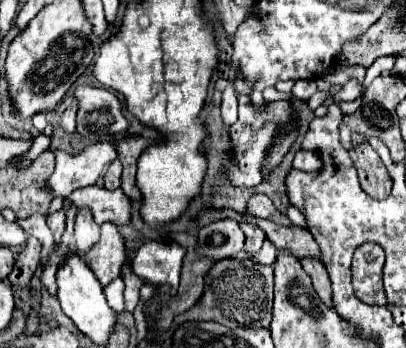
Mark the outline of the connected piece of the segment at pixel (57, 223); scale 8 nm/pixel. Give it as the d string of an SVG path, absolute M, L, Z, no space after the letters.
M58 210L56 214L48 216L48 228L52 230L56 244L60 244L60 240L62 240L62 234L64 234L64 228L66 228L64 220L66 220L66 212L64 210Z

